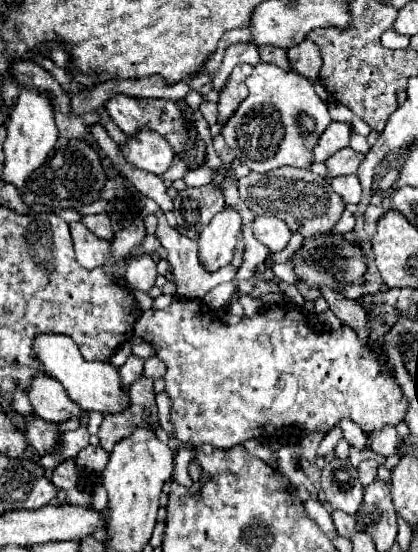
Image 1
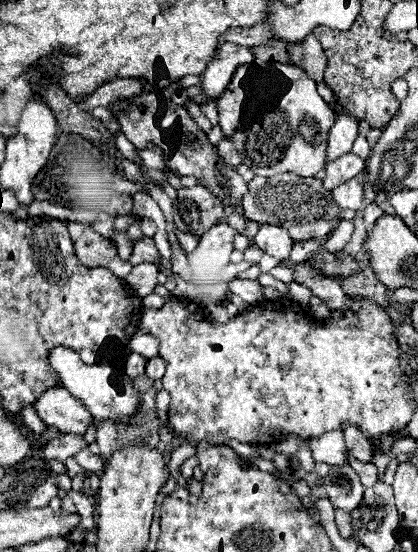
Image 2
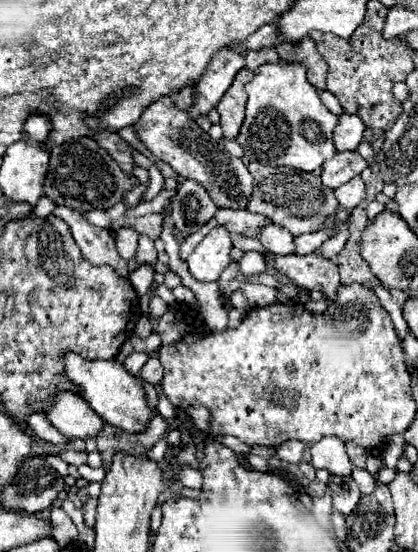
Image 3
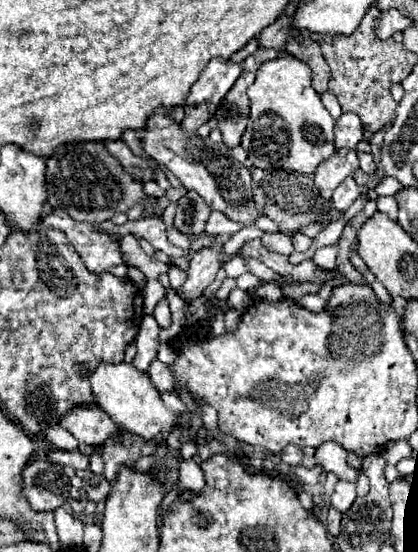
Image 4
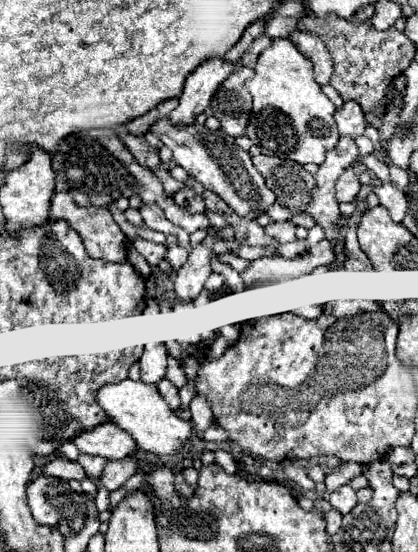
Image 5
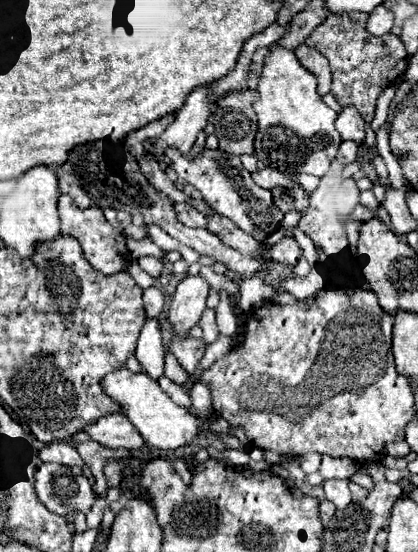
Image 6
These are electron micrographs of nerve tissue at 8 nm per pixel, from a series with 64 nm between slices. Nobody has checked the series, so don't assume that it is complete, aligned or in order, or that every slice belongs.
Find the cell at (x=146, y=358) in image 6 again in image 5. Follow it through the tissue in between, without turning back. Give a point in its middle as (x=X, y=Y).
(x=153, y=361)

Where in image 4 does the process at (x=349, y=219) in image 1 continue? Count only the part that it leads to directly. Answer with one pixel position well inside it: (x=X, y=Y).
(x=326, y=259)

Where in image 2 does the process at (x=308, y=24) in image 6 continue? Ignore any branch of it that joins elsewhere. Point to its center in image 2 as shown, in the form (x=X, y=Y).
(x=251, y=36)

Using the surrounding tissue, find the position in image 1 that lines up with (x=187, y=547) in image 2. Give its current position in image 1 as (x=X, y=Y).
(x=193, y=542)

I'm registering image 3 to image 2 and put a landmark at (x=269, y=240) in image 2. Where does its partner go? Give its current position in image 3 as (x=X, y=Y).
(x=270, y=233)

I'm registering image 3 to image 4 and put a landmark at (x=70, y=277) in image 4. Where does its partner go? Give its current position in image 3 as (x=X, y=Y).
(x=72, y=271)

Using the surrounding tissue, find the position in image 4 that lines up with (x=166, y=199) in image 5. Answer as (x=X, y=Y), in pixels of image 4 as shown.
(x=167, y=218)

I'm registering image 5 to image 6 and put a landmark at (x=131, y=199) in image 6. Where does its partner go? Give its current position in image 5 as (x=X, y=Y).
(x=128, y=186)

